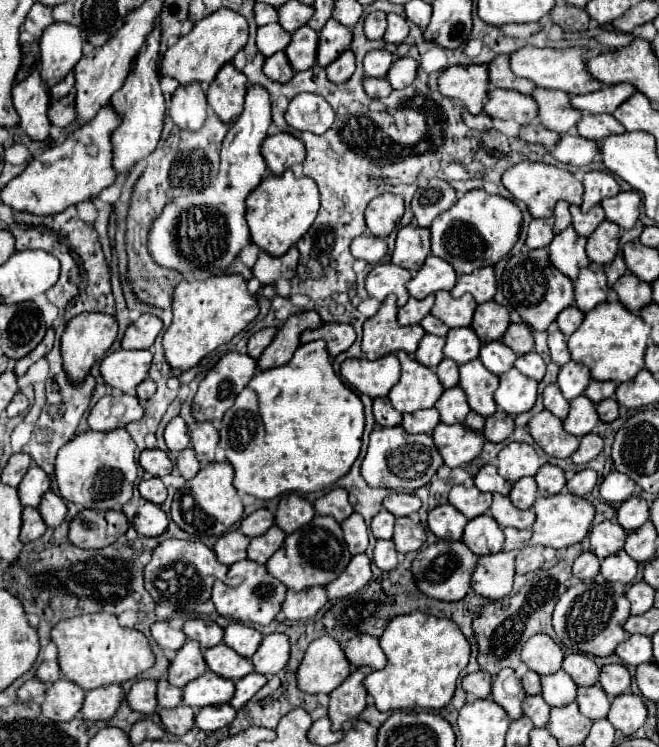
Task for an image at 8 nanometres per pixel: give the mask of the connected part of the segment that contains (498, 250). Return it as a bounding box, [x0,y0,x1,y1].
[430,189,522,275]

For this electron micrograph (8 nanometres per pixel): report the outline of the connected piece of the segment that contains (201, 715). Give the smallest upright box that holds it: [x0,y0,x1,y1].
[194,703,236,731]

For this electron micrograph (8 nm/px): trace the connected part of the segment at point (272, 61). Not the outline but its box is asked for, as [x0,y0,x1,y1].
[262,51,294,83]

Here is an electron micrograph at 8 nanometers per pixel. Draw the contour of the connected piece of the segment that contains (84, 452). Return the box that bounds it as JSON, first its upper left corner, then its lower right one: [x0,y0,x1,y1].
[56,427,136,509]

